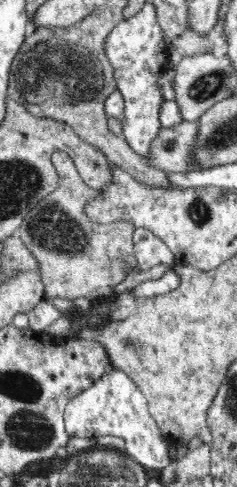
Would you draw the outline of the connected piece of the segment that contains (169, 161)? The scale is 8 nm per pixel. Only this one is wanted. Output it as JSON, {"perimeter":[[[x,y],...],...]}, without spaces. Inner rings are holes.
{"perimeter":[[[186,121],[176,127],[162,127],[159,136],[151,145],[151,154],[147,160],[149,166],[175,173],[188,170],[206,170],[208,167],[197,166],[191,162],[195,154],[195,145],[199,137],[199,125],[196,121]]]}

